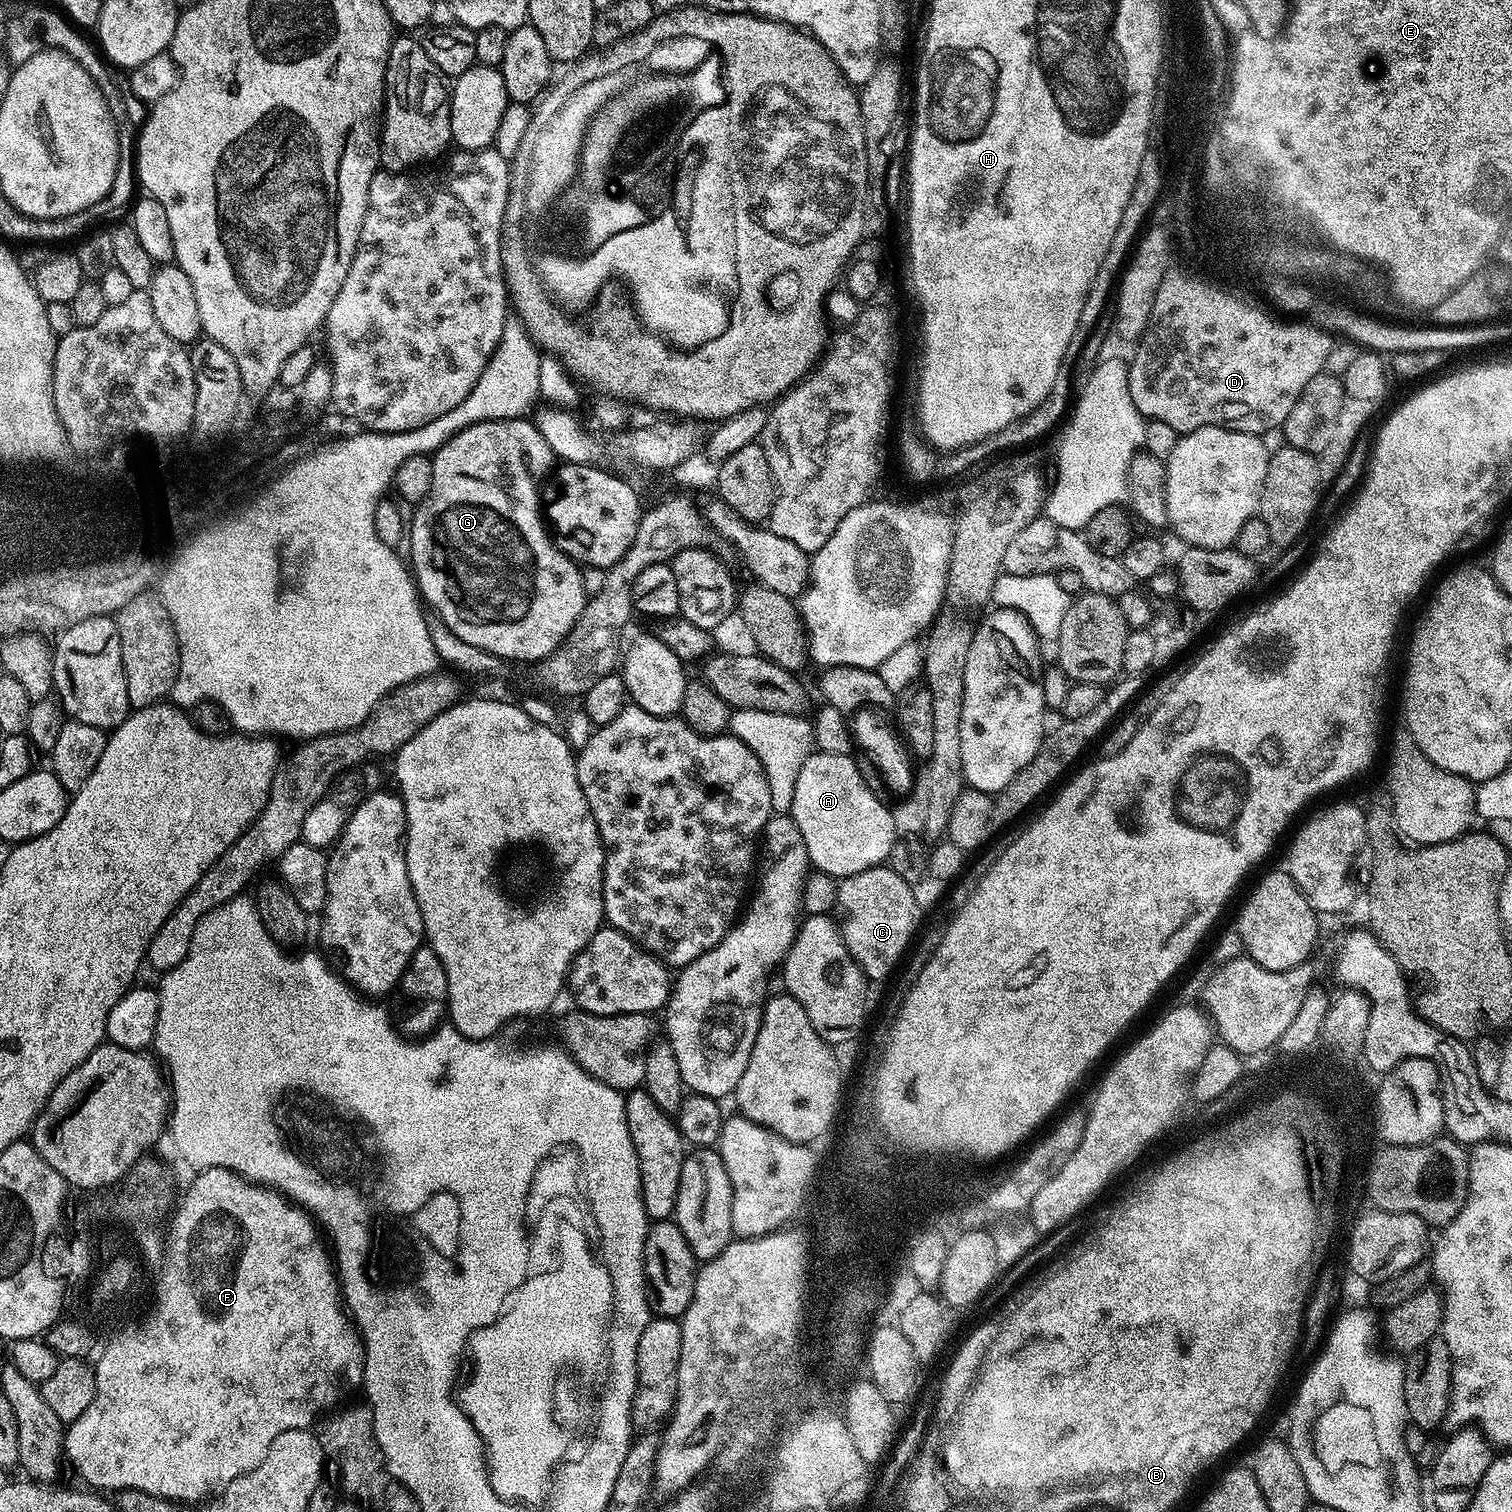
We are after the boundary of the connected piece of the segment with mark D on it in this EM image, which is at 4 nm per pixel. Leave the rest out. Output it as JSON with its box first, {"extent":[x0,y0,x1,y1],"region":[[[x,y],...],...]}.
{"extent":[1128,270,1334,436],"region":[[[1170,270],[1154,294],[1150,322],[1135,345],[1136,353],[1128,364],[1130,398],[1148,420],[1166,422],[1178,434],[1193,432],[1202,426],[1218,426],[1255,436],[1283,429],[1298,394],[1306,390],[1310,378],[1321,375],[1326,354],[1334,343],[1328,332],[1311,322],[1299,324],[1296,318],[1281,318],[1263,312],[1256,304],[1247,304],[1188,272]]]}

